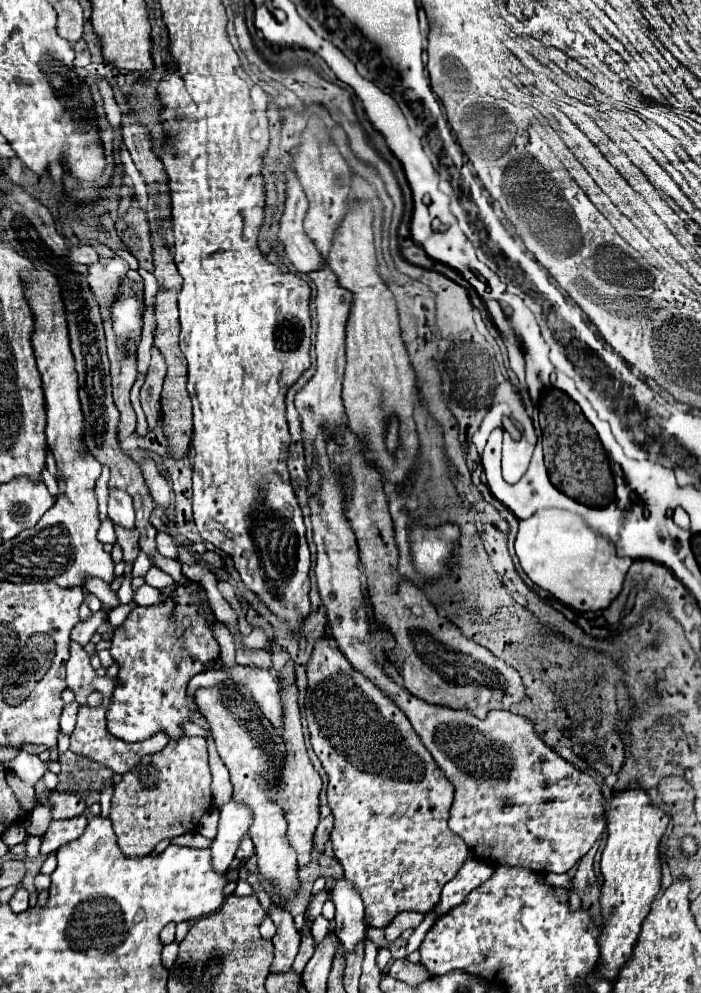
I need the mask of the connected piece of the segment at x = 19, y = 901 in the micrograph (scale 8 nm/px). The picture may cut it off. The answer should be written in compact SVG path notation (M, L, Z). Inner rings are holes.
M19 886L19 888L17 888L17 892L13 894L13 898L9 900L9 906L11 906L11 910L13 910L13 912L25 912L25 910L29 908L27 900L29 900L27 890L25 890L23 886Z

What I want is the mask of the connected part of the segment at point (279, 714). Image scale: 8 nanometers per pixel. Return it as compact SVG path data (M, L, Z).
M247 666L229 668L229 674L235 682L247 686L253 692L255 702L259 704L265 718L283 730L283 706L279 700L279 680L273 670L259 670Z

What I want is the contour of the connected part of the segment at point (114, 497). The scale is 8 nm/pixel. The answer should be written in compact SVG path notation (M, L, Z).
M111 490L107 504L109 504L109 518L115 524L121 524L123 528L135 526L133 502L131 502L131 496L125 490Z

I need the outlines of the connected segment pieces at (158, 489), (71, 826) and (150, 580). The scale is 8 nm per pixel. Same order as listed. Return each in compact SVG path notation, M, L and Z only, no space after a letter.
M153 460L141 462L141 470L143 470L143 474L145 474L145 480L147 480L147 486L149 486L149 490L151 490L151 496L153 496L153 500L155 500L155 504L161 506L161 508L169 506L171 488L169 488L167 480L159 474L155 462L153 462Z
M75 816L69 820L53 820L49 830L43 834L43 844L41 844L41 854L51 854L57 852L61 846L77 840L87 826L87 818Z
M151 566L149 572L145 574L145 582L147 582L149 586L153 586L153 588L159 588L159 590L163 590L163 588L173 588L173 586L175 586L175 580L173 580L169 574L165 574L165 572L161 572L159 568L155 568L155 566Z

